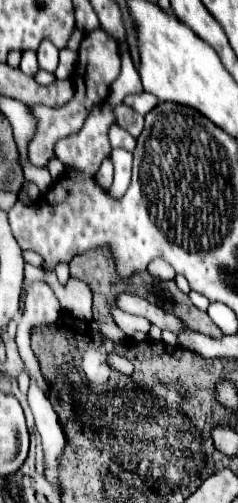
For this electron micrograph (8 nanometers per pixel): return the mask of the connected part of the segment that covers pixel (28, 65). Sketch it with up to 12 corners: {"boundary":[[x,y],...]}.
{"boundary":[[34,51],[22,53],[20,71],[34,77],[38,61]]}

